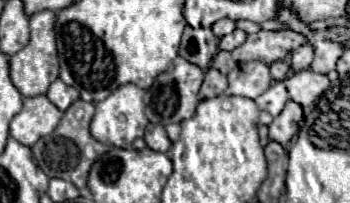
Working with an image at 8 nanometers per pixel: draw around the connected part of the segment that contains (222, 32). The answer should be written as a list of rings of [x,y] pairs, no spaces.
[[[224,18],[224,20],[218,20],[218,22],[212,26],[212,30],[214,30],[214,34],[216,34],[218,38],[222,38],[222,36],[226,36],[226,34],[230,34],[230,32],[236,30],[236,22],[230,20],[230,18]]]

